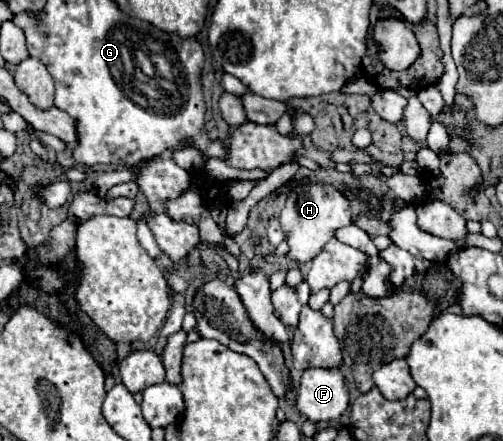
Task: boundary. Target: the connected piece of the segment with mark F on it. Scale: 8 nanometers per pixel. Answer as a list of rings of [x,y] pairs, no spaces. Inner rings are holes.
[[[308,368],[296,396],[298,410],[312,422],[338,420],[348,408],[348,386],[340,368]]]

